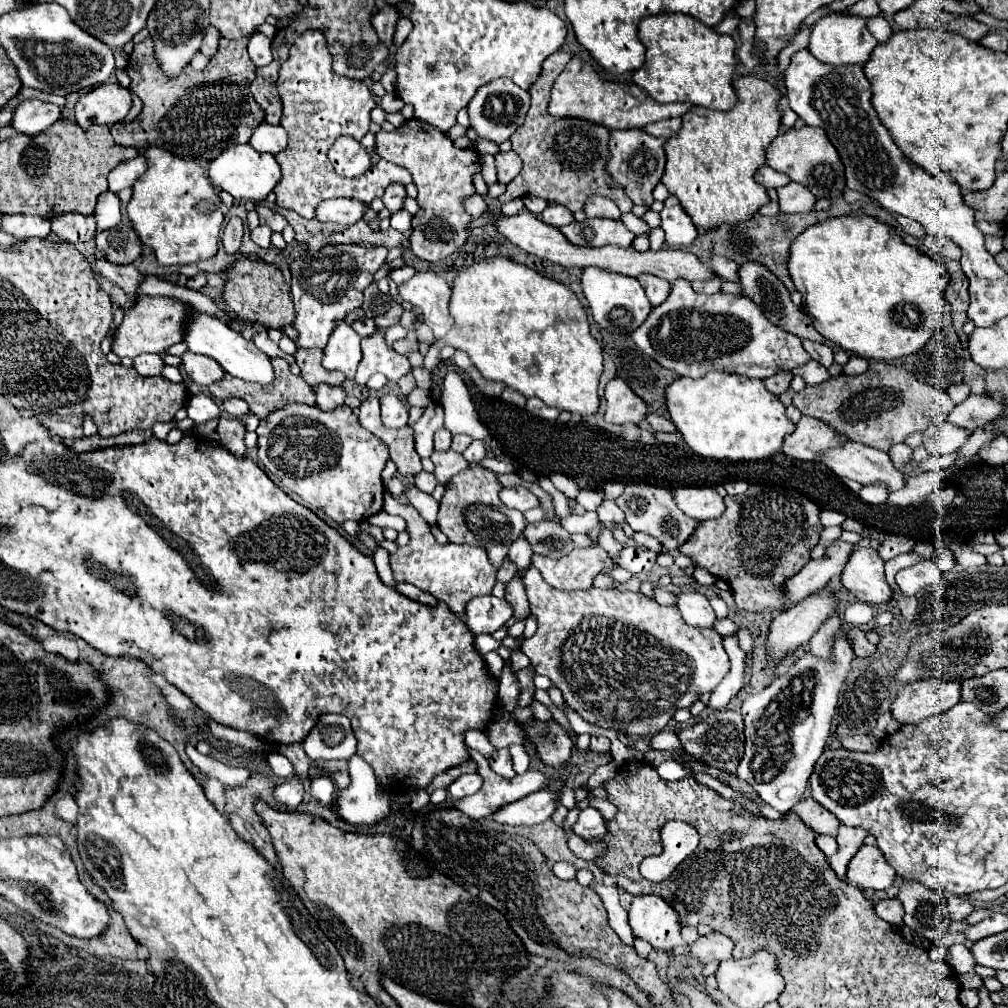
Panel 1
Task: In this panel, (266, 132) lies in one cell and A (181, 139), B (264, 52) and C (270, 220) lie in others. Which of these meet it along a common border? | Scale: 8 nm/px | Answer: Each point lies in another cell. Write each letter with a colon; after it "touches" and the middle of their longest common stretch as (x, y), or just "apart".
A: touches (253, 131)
B: apart
C: apart

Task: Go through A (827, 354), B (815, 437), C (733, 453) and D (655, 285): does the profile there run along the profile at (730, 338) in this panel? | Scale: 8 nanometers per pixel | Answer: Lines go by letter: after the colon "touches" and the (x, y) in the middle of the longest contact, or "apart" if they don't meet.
A: touches (805, 349)
B: apart
C: touches (722, 371)
D: touches (666, 299)

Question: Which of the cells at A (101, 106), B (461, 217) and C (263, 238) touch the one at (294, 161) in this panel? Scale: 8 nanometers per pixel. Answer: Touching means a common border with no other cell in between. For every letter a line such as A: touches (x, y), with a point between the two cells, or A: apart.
A: apart
B: touches (400, 167)
C: apart

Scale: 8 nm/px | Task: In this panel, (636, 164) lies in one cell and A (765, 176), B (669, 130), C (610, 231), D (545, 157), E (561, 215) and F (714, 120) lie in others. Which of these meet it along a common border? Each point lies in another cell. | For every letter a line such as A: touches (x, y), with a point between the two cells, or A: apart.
A: apart
B: touches (653, 135)
C: apart
D: touches (611, 176)
E: apart
F: touches (665, 159)

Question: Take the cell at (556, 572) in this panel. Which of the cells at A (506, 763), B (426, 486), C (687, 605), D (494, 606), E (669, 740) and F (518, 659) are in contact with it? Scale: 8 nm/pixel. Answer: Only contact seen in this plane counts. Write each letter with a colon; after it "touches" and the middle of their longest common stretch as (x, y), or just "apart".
A: apart
B: apart
C: apart
D: apart
E: apart
F: apart

